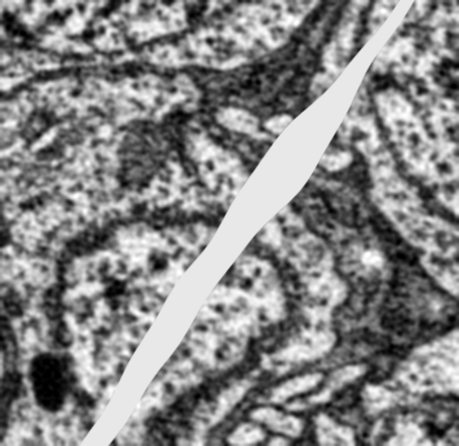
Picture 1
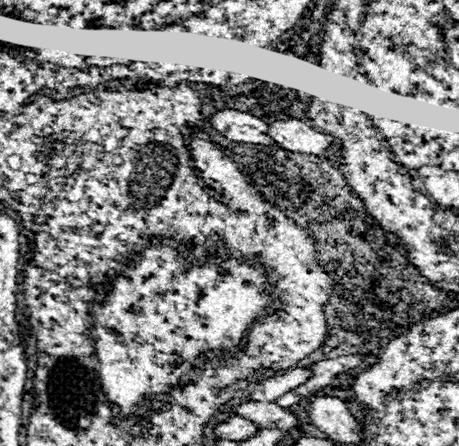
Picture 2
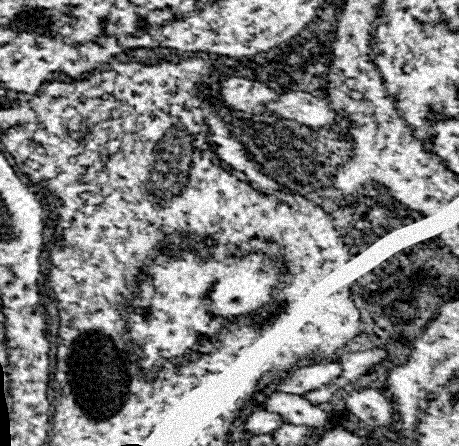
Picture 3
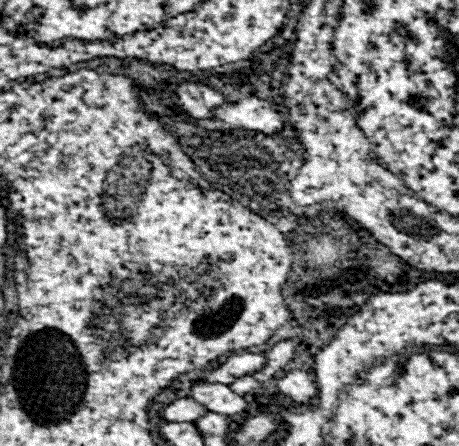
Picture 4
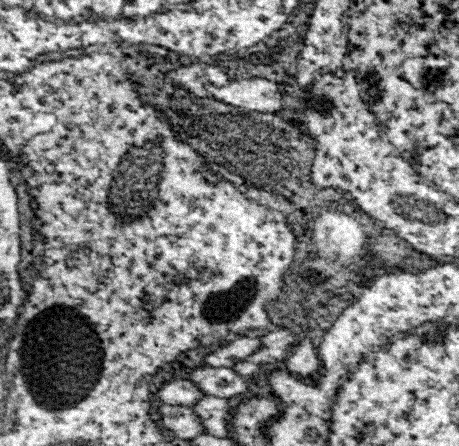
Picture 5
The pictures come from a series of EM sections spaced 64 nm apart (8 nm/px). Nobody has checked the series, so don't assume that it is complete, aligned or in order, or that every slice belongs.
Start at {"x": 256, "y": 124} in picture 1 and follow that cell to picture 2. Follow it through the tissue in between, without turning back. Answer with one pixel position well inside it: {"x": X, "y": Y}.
{"x": 242, "y": 127}

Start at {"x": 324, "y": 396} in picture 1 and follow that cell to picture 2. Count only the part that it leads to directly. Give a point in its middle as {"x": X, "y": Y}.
{"x": 322, "y": 374}

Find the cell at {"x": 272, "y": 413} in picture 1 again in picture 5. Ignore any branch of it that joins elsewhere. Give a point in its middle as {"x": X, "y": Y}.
{"x": 212, "y": 381}

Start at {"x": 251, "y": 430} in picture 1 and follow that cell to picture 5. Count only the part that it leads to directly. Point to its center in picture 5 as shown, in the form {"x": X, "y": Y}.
{"x": 177, "y": 393}

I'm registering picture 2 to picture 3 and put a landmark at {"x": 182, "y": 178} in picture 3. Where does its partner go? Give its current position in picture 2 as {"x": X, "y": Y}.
{"x": 159, "y": 199}

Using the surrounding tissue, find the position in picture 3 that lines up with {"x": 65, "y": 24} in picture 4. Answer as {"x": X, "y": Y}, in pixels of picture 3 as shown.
{"x": 94, "y": 19}

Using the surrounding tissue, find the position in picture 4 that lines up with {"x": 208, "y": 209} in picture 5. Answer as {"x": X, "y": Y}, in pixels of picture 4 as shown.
{"x": 194, "y": 226}

